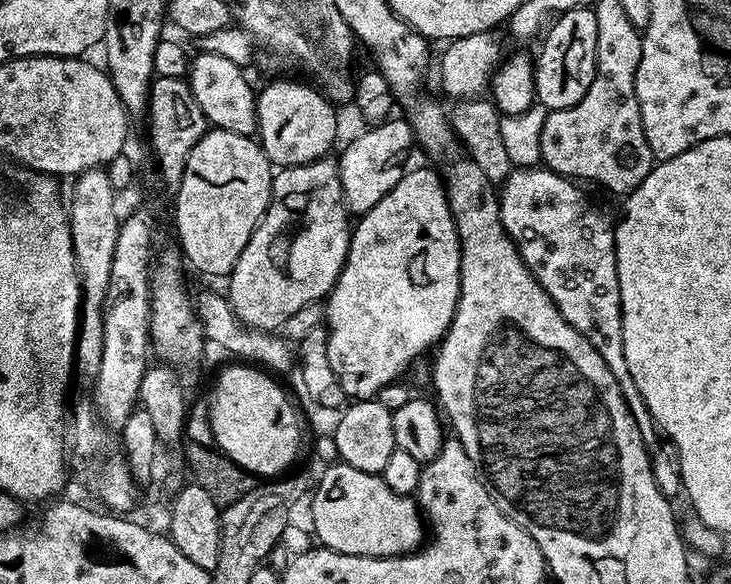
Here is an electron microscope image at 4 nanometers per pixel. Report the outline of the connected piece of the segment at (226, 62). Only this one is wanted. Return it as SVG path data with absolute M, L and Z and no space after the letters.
M200 52L190 60L190 71L186 77L192 88L198 106L202 106L202 114L208 119L212 128L221 128L234 134L255 137L256 126L256 98L248 80L244 77L245 69L239 64L230 62L230 58L222 58L222 54Z

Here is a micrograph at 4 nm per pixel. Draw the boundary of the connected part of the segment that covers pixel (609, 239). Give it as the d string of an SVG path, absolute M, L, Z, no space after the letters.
M543 166L531 168L517 167L504 180L504 188L499 189L500 217L506 234L516 243L516 249L522 254L526 266L538 278L538 282L550 294L554 306L602 354L606 366L610 366L610 374L618 382L622 394L626 398L626 406L630 414L634 414L634 422L642 434L642 442L648 451L652 463L654 482L658 482L658 490L669 498L675 498L684 492L684 479L680 473L678 457L671 445L666 442L659 428L657 428L642 394L638 394L638 386L634 386L634 378L630 378L630 366L626 366L626 350L622 342L622 310L620 309L620 287L618 286L618 266L616 265L616 230L613 217L608 217L598 205L583 192L577 181L559 176Z

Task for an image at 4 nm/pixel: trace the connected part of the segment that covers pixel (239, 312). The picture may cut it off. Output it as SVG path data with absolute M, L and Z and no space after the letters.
M325 158L302 166L279 169L272 177L272 197L268 209L226 280L226 295L236 311L236 317L248 328L257 328L259 332L276 332L283 329L284 323L298 314L302 306L323 301L340 277L348 257L353 229L348 219L348 203L344 201L340 169L335 159Z

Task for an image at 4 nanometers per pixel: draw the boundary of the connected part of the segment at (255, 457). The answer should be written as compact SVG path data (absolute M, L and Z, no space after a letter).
M236 362L233 368L226 369L217 378L216 389L212 392L212 413L208 416L212 436L216 439L215 447L260 478L276 478L287 473L304 440L304 424L300 421L299 410L271 378L259 367Z

